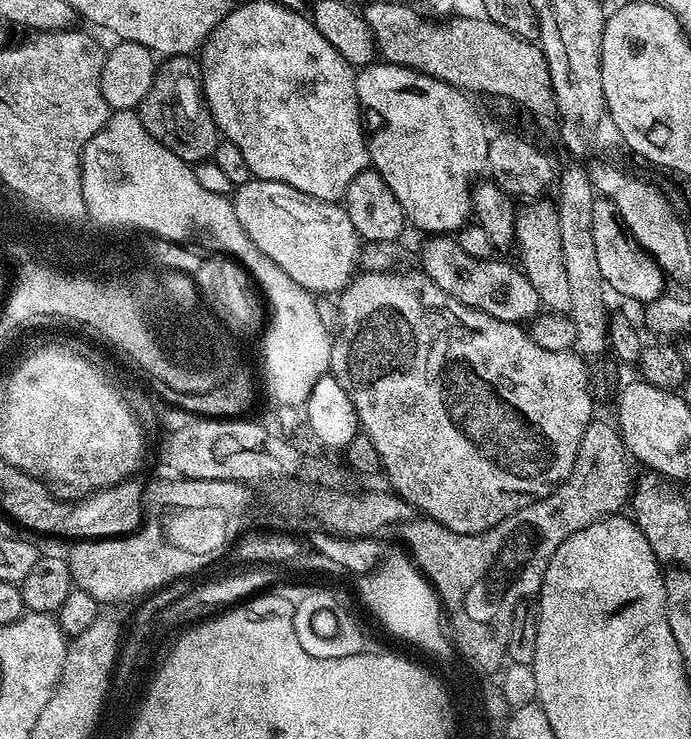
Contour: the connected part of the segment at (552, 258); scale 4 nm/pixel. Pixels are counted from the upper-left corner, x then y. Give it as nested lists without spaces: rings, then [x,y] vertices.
[[[541,198],[528,202],[516,216],[515,251],[520,251],[519,267],[524,277],[538,290],[541,305],[549,312],[567,314],[570,310],[570,285],[566,283],[566,270],[562,266],[561,235],[558,232],[558,214],[555,203]]]

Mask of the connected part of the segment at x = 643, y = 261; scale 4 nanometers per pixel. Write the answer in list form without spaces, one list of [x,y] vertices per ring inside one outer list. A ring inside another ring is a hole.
[[[596,198],[593,202],[593,213],[590,214],[594,251],[598,258],[598,270],[604,279],[605,285],[612,288],[620,296],[628,300],[641,300],[647,302],[656,300],[665,295],[665,275],[659,265],[652,258],[637,247],[635,240],[631,238],[625,227],[621,224],[620,216],[614,205],[609,200]]]

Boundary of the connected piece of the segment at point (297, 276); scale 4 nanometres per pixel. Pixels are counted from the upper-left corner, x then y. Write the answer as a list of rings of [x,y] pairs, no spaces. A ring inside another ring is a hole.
[[[255,178],[239,185],[231,201],[250,242],[307,292],[339,294],[357,275],[362,241],[339,203],[302,194],[286,182]]]

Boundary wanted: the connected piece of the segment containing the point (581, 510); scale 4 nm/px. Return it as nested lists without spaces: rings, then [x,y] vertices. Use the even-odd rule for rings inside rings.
[[[596,418],[586,426],[582,434],[572,473],[549,496],[533,500],[490,530],[478,534],[458,534],[427,518],[417,518],[406,525],[407,551],[440,597],[455,651],[457,648],[468,659],[468,664],[474,671],[499,673],[505,667],[510,642],[510,618],[514,614],[514,606],[518,606],[520,600],[539,593],[546,566],[550,566],[550,558],[554,558],[554,550],[558,550],[558,546],[562,546],[562,542],[566,542],[570,534],[598,522],[603,516],[617,515],[623,509],[620,507],[629,503],[628,464],[630,465],[630,460],[617,425],[612,422],[607,424]]]

